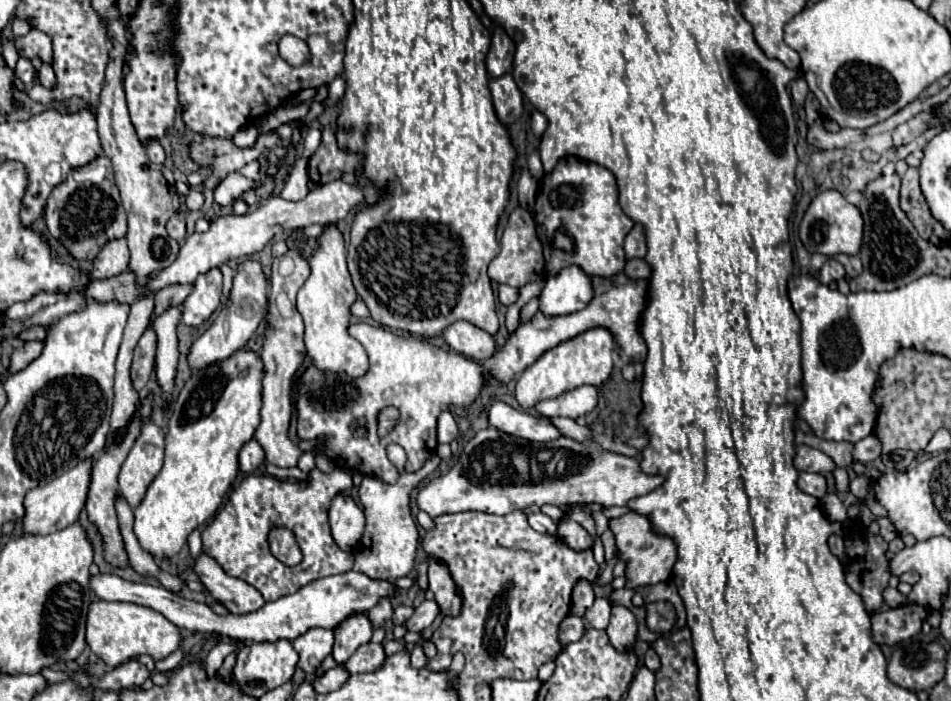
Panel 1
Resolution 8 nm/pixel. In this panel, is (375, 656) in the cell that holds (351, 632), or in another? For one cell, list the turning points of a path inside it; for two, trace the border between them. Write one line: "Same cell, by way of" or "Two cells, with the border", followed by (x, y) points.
Two cells, with the border (342, 666), (356, 652), (356, 649), (358, 649), (358, 647), (361, 647), (362, 645), (365, 645), (366, 643), (369, 643), (371, 641)

